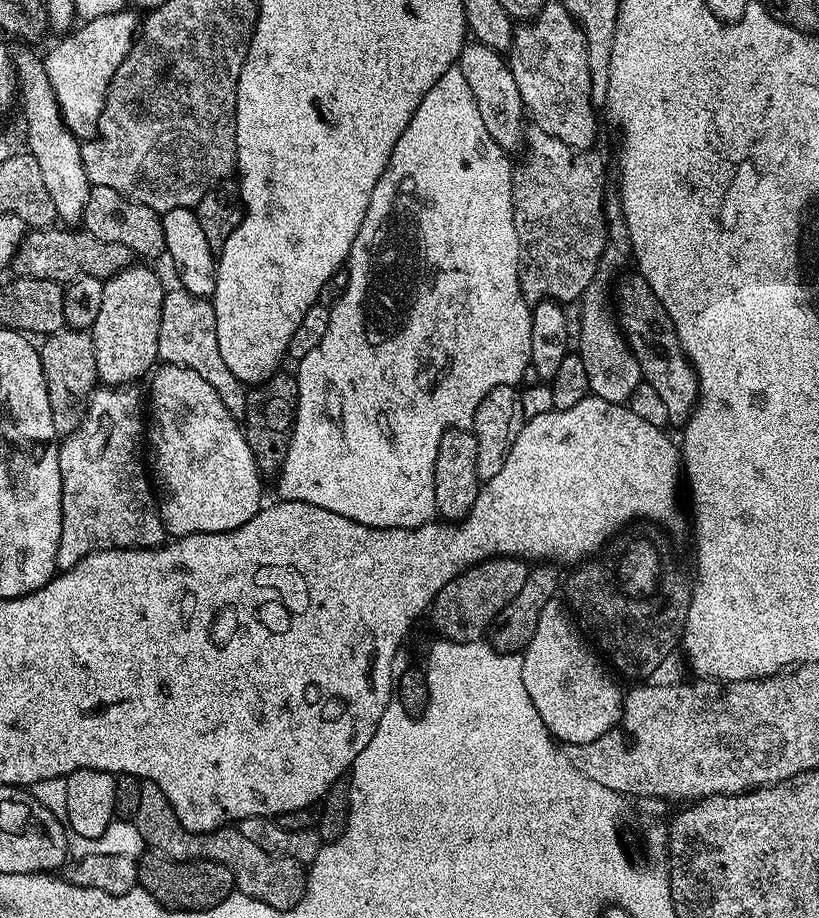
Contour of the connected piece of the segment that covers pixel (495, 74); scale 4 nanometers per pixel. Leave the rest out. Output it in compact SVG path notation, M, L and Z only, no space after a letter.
M468 42L460 52L458 67L462 70L462 78L466 78L466 83L470 85L474 102L478 102L478 111L482 113L482 123L486 130L490 130L490 138L494 138L494 142L498 142L505 153L512 154L526 140L526 109L518 82L514 82L511 63L490 46Z

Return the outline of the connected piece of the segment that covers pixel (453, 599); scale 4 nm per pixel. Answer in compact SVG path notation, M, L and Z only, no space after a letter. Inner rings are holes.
M492 556L459 572L432 600L432 624L445 640L470 642L480 640L493 627L496 615L522 590L530 571L525 561L514 556Z

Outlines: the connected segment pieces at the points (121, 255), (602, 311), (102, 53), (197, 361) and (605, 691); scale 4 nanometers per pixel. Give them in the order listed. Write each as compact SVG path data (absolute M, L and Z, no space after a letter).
M53 226L43 230L32 230L25 235L24 241L16 251L16 257L12 260L11 271L16 276L46 278L67 285L68 281L75 280L79 275L102 281L109 280L123 268L131 268L133 263L132 251L118 242L102 242L102 238L94 238L94 234L83 230Z
M593 282L585 290L580 307L580 348L578 354L582 358L582 366L586 366L586 379L590 381L589 393L598 398L606 398L606 402L627 405L634 390L642 382L640 363L630 350L623 332L618 327L614 296L604 284Z
M108 12L86 21L80 29L77 27L57 39L60 41L43 57L44 69L60 107L60 117L81 142L96 135L110 82L137 38L138 16L136 20L137 13L132 12Z
M183 290L165 291L162 302L162 322L158 326L158 357L163 363L182 366L194 370L194 374L202 374L214 390L218 390L218 398L222 398L222 406L230 410L237 418L243 417L248 401L246 386L234 374L230 374L230 366L222 362L222 354L218 354L218 330L216 329L216 305L211 299L195 296Z
M559 599L551 600L538 618L538 630L534 630L534 638L530 638L522 653L522 682L526 682L526 694L530 694L534 710L538 710L538 718L557 741L565 745L585 744L619 725L626 692L560 603Z

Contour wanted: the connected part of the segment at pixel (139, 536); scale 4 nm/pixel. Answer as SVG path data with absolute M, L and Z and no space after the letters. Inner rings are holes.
M132 384L100 386L88 399L88 409L79 426L59 441L58 466L62 474L62 538L58 542L57 569L73 568L82 558L107 548L159 548L166 533L160 520L157 497L152 497L144 473L146 420L140 417L140 392Z

